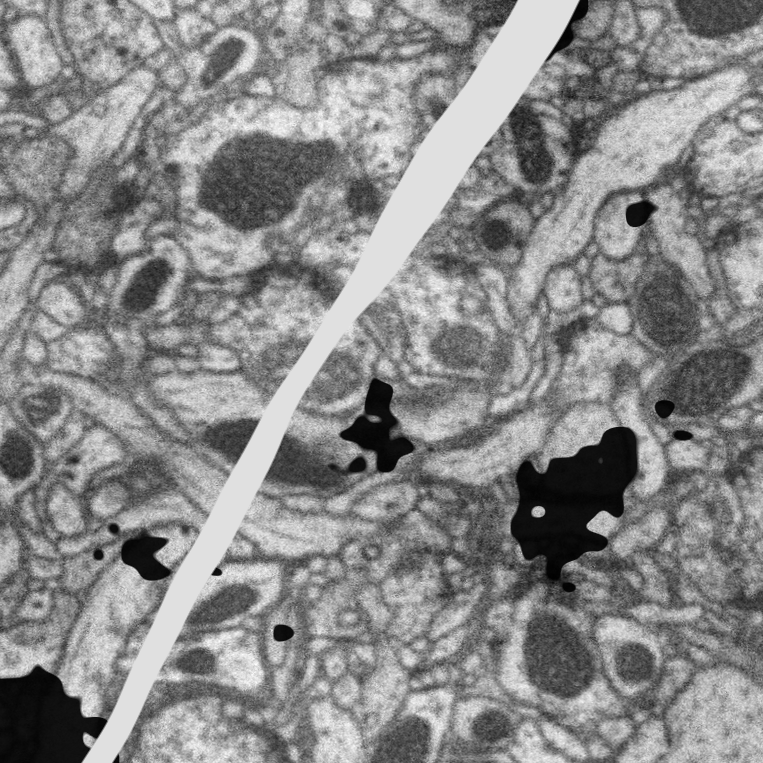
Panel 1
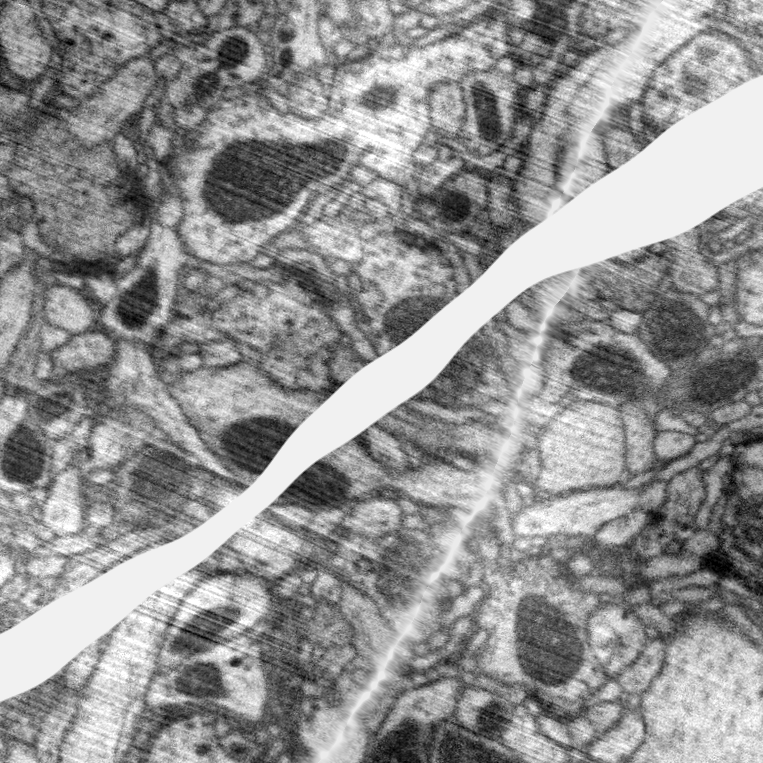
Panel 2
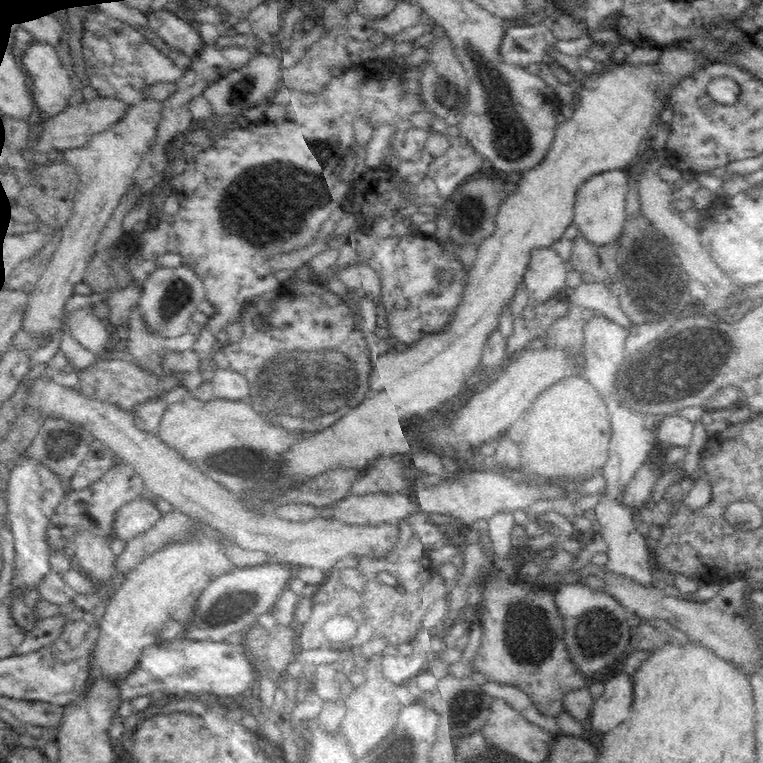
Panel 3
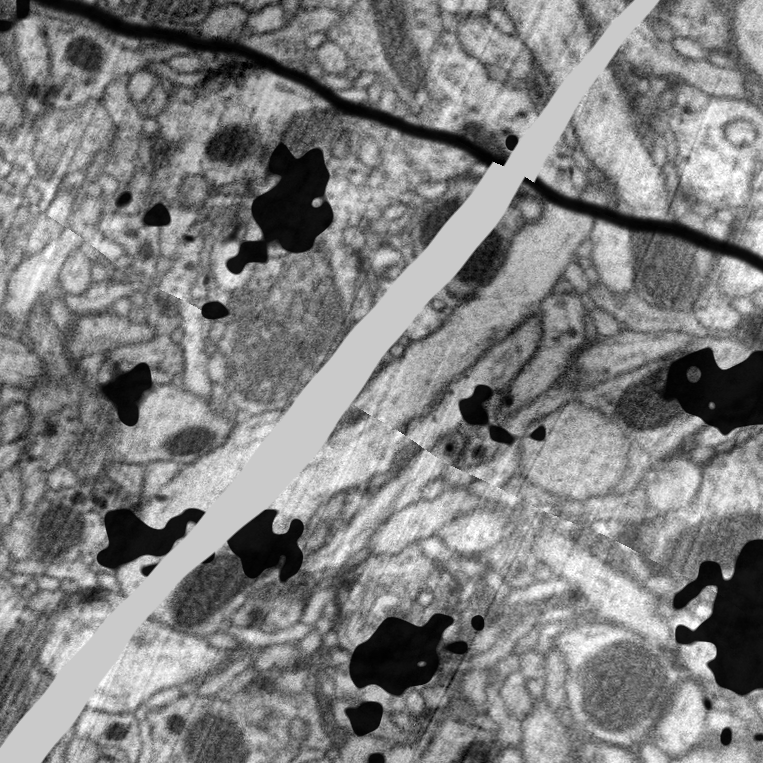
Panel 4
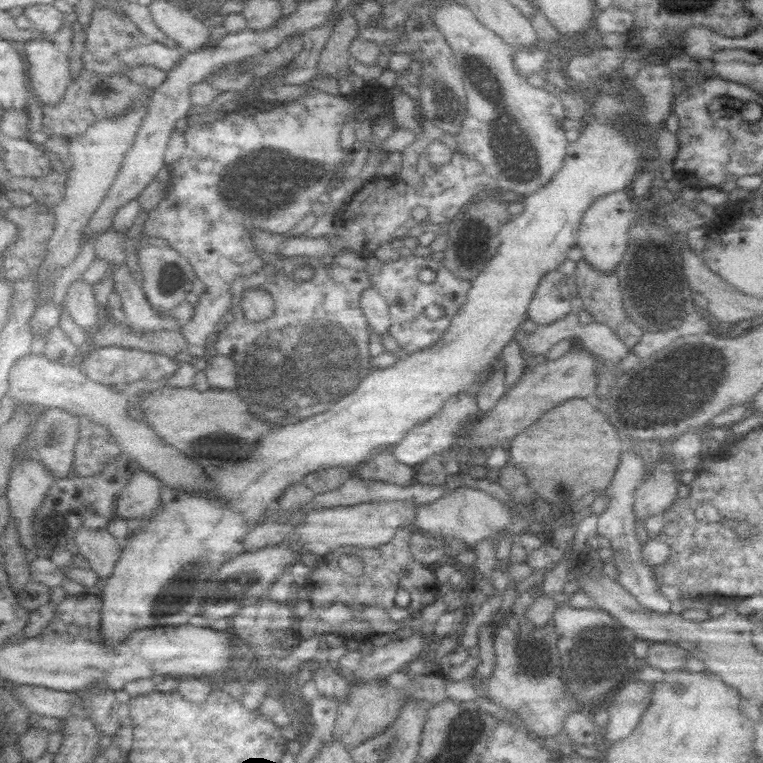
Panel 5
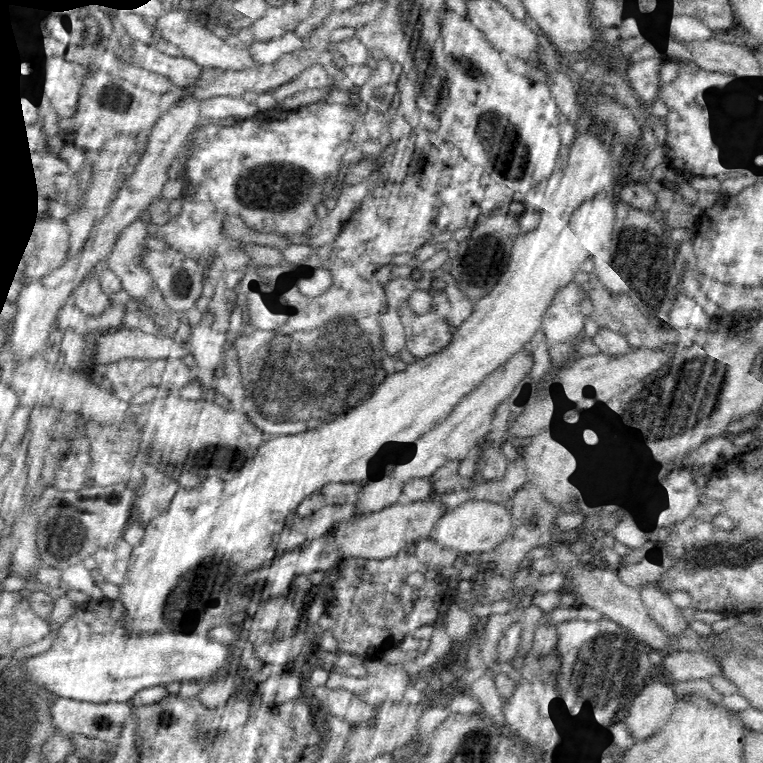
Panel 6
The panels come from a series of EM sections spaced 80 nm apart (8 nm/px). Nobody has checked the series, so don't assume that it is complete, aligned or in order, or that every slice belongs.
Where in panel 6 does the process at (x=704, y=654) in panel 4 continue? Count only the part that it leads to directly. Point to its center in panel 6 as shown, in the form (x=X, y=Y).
(x=668, y=617)

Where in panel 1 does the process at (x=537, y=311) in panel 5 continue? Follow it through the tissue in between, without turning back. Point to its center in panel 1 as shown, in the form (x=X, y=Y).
(x=563, y=288)

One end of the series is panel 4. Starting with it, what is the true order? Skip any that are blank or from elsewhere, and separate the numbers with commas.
4, 6, 5, 3, 1, 2

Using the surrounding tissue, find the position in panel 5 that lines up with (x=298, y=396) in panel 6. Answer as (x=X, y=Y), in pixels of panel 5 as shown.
(x=286, y=388)

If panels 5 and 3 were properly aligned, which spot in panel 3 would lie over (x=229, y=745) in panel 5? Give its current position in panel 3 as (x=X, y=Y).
(x=233, y=761)

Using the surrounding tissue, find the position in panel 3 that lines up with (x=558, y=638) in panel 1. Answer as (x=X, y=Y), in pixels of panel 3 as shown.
(x=529, y=607)

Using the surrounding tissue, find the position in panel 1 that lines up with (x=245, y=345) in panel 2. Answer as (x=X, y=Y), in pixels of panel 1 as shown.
(x=252, y=350)

